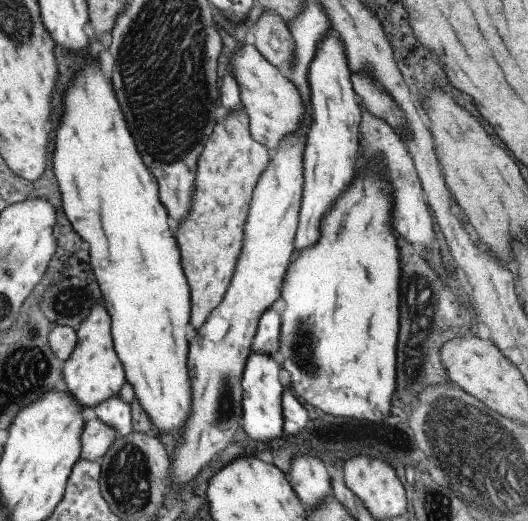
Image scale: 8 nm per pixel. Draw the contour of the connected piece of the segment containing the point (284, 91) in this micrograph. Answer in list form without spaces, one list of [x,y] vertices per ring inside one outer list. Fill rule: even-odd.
[[[241,44],[230,59],[228,67],[240,86],[241,106],[248,114],[250,134],[256,142],[273,152],[288,134],[300,128],[306,114],[306,104],[294,83],[270,64],[254,45]]]

